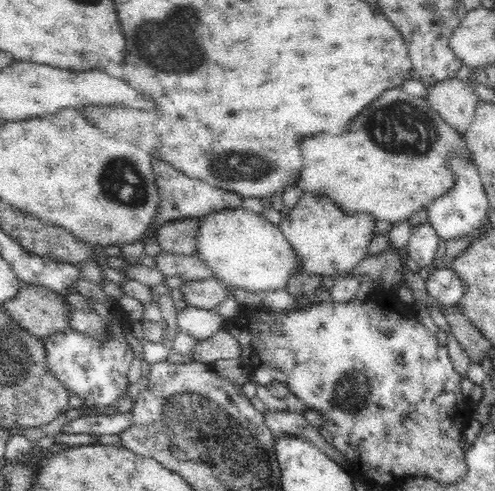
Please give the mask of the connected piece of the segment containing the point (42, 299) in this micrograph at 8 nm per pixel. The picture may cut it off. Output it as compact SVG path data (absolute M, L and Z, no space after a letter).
M21 283L21 291L2 307L26 332L38 338L52 338L73 330L68 322L66 298L45 287Z

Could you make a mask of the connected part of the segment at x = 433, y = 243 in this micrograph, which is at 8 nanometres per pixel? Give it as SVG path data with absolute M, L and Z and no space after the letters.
M430 222L414 227L406 248L409 258L416 261L422 270L428 270L434 259L438 258L436 257L438 242L440 238L430 226Z

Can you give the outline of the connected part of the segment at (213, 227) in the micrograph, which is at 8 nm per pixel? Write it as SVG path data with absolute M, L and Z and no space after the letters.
M232 209L229 211L214 211L199 218L195 238L195 255L213 270L215 278L220 283L229 284L243 290L258 293L258 290L284 289L286 280L296 272L296 252L283 235L279 226L272 226L263 215L247 209Z

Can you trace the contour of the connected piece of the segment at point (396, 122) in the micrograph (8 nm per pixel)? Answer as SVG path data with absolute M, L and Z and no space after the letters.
M392 88L378 96L378 100L374 100L374 104L370 104L370 108L366 108L366 112L362 112L362 116L358 116L344 134L318 134L302 140L302 176L298 175L294 187L303 193L325 193L346 213L370 214L376 220L395 223L409 219L453 187L456 176L448 167L448 160L453 156L474 162L474 154L470 153L463 133L450 128L424 97Z

